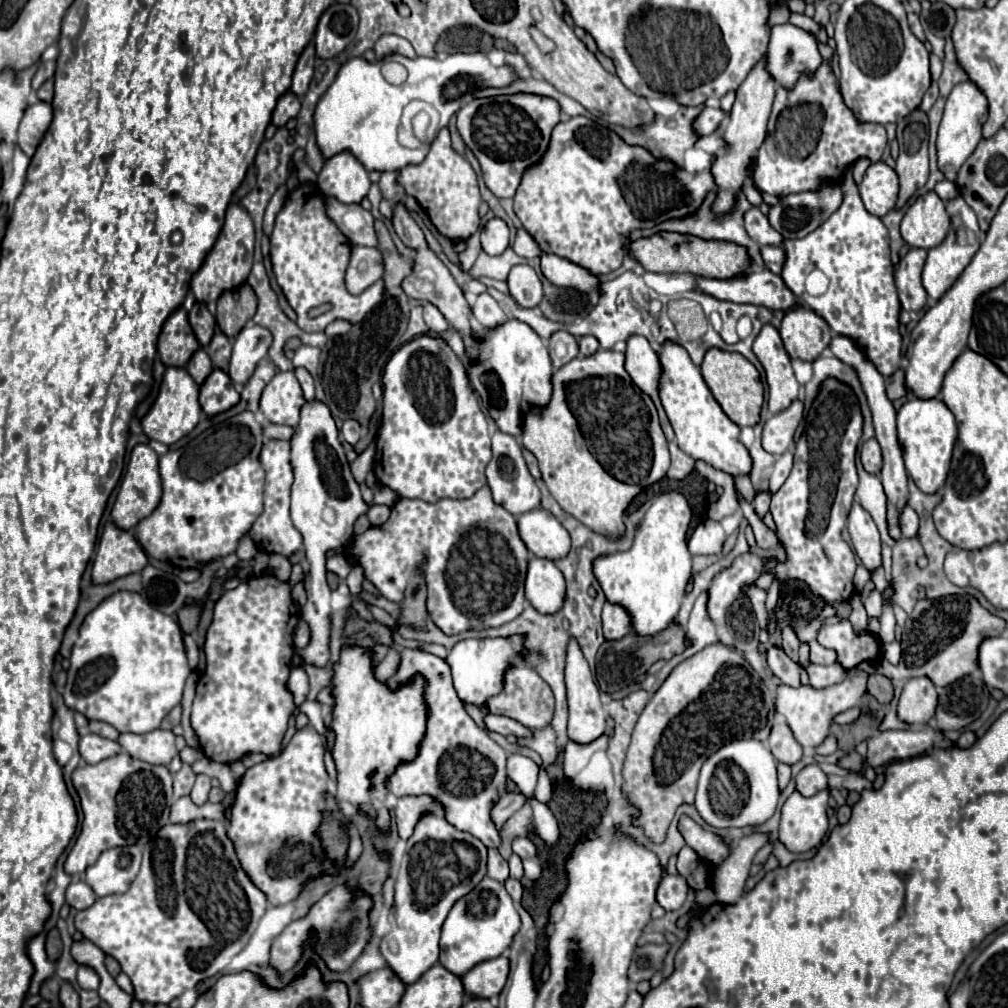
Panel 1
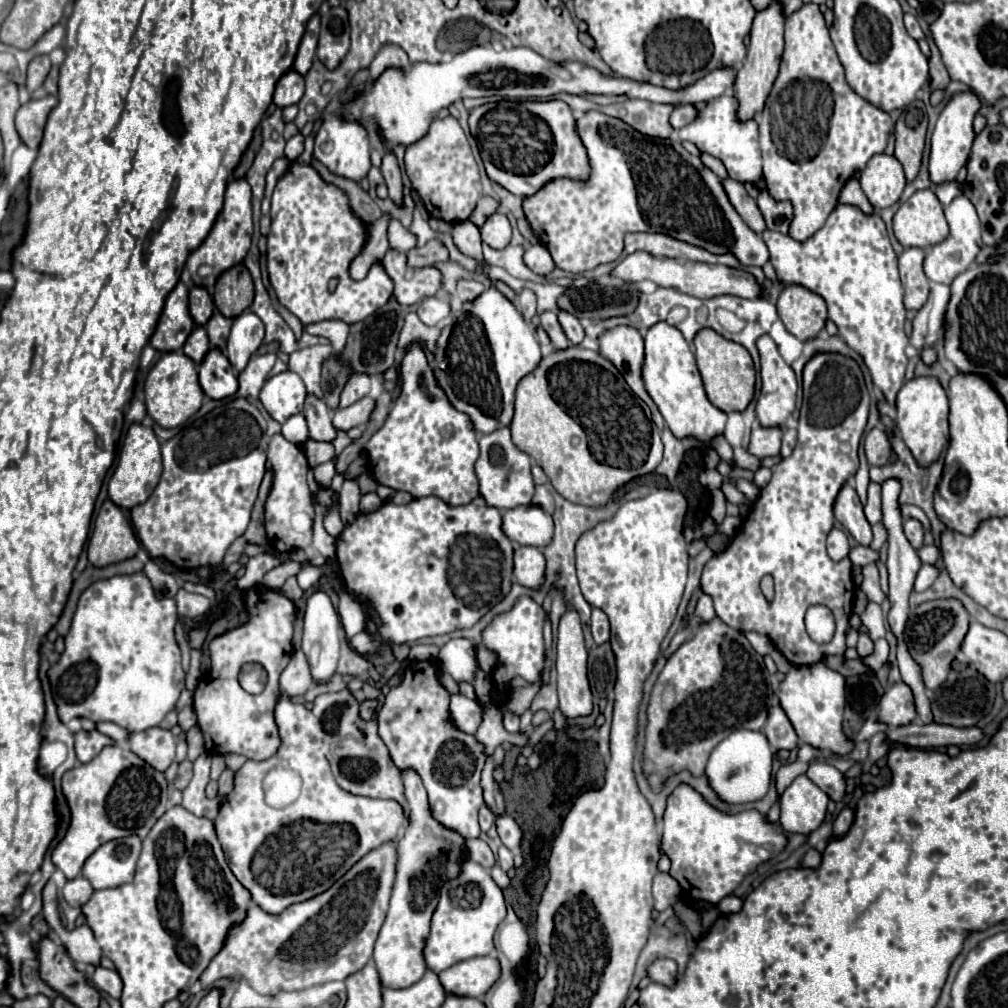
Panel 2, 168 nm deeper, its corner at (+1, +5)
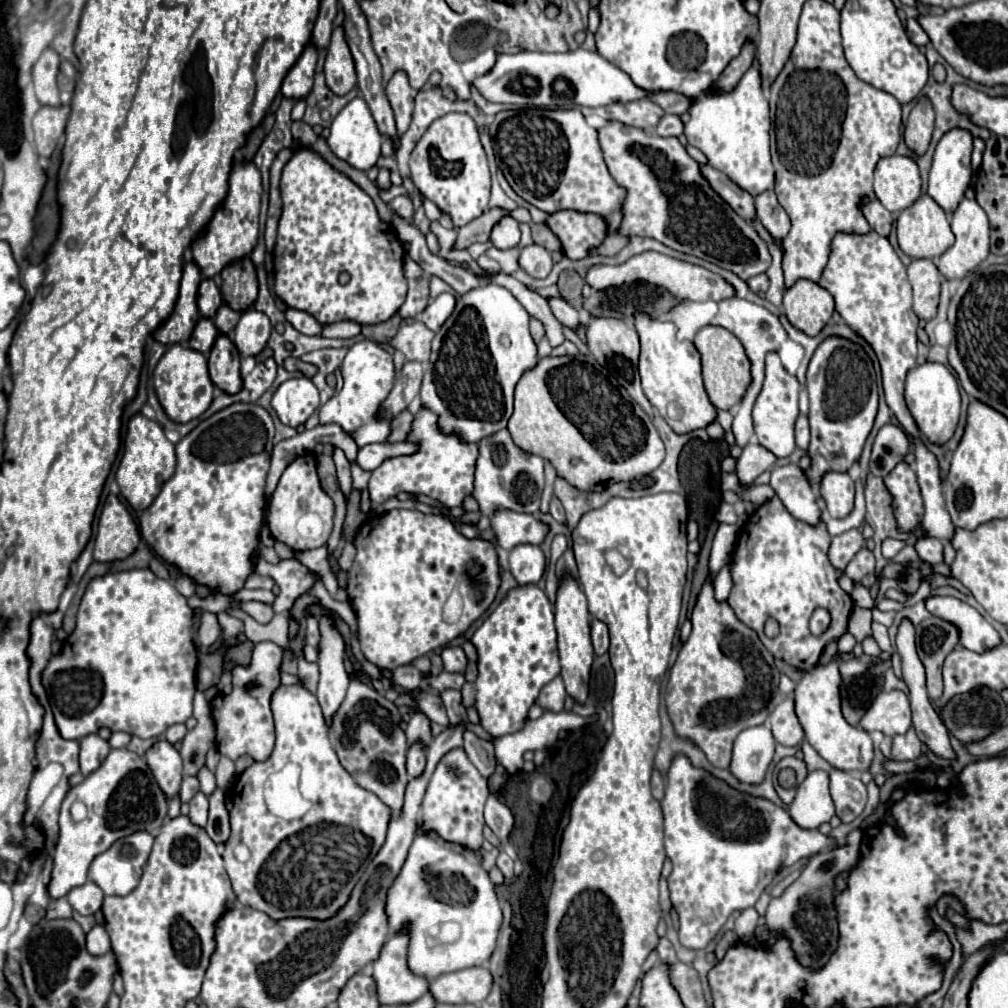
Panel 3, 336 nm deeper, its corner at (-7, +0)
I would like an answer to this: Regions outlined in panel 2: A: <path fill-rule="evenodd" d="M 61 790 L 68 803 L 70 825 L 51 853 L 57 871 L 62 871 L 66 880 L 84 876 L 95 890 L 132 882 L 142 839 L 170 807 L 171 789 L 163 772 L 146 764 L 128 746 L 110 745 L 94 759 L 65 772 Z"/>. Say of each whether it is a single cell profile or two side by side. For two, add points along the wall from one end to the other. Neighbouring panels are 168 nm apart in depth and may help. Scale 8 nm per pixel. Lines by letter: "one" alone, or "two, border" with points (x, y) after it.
A: two, border (141, 840), (135, 834), (109, 839), (102, 843), (83, 862), (80, 870), (81, 874)

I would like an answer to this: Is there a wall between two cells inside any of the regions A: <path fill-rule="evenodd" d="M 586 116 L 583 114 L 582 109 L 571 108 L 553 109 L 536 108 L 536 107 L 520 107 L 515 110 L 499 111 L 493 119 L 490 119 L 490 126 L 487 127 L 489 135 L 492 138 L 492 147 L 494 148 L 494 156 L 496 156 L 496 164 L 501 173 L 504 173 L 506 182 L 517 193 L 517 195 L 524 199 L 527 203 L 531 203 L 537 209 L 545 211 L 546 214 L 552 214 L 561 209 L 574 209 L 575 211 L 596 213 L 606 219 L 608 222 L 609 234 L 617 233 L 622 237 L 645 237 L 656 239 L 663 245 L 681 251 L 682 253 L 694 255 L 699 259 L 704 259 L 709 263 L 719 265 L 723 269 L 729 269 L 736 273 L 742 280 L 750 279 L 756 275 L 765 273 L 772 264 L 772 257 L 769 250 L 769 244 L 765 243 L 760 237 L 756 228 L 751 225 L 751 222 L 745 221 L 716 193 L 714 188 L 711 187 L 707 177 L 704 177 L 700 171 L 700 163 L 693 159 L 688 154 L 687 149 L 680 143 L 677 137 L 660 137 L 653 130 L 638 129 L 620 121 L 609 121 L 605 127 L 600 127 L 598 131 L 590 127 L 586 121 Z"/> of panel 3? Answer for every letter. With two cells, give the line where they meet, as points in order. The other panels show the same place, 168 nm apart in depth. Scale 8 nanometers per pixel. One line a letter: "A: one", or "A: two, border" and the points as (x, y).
A: two, border (597, 131), (597, 141), (607, 171), (624, 192), (620, 206), (620, 222), (615, 232)

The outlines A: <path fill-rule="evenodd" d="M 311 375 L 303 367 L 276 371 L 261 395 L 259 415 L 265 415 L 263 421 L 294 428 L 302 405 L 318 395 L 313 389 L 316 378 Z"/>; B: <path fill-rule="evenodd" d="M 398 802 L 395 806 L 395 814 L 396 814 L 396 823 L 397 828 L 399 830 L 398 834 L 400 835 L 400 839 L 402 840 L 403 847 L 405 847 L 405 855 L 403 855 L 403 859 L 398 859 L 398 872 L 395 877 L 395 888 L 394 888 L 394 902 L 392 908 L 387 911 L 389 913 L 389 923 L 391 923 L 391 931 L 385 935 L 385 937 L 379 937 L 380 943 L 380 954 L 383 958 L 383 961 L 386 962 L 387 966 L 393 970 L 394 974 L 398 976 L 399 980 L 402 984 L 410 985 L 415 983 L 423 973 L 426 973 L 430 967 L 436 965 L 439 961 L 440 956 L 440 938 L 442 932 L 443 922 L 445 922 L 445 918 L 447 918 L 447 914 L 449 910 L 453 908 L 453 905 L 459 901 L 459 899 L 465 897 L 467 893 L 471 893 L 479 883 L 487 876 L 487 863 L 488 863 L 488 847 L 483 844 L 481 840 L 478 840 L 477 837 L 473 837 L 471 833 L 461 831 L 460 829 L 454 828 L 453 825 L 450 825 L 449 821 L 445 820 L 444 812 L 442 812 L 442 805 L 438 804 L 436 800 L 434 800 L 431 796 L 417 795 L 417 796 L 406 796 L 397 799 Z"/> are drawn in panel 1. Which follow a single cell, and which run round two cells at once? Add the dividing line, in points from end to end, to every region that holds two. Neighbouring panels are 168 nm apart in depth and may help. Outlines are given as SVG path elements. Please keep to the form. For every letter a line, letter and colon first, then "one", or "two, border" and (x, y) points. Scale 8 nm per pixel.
A: two, border (293, 371), (292, 373), (298, 380), (306, 400)
B: two, border (441, 812), (426, 813), (416, 823), (413, 832), (404, 844)

